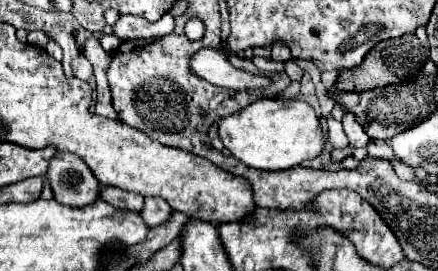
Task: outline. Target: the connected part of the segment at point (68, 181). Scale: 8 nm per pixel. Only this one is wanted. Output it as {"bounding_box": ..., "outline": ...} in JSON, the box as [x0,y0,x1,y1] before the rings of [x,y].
{"bounding_box":[47,152,99,206],"outline":[[[57,152],[49,164],[47,180],[53,186],[55,200],[61,204],[87,206],[99,198],[97,178],[75,154]]]}

